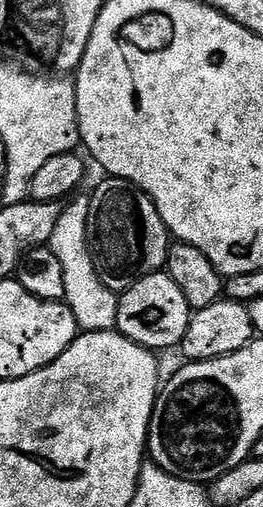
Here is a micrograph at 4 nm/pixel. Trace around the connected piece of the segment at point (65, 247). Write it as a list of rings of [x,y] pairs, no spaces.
[[[73,200],[65,208],[63,216],[54,229],[50,242],[51,251],[62,263],[62,273],[65,276],[65,298],[72,306],[72,314],[77,326],[86,333],[101,333],[107,329],[116,329],[118,319],[118,297],[113,290],[108,289],[96,270],[88,239],[89,200]]]

